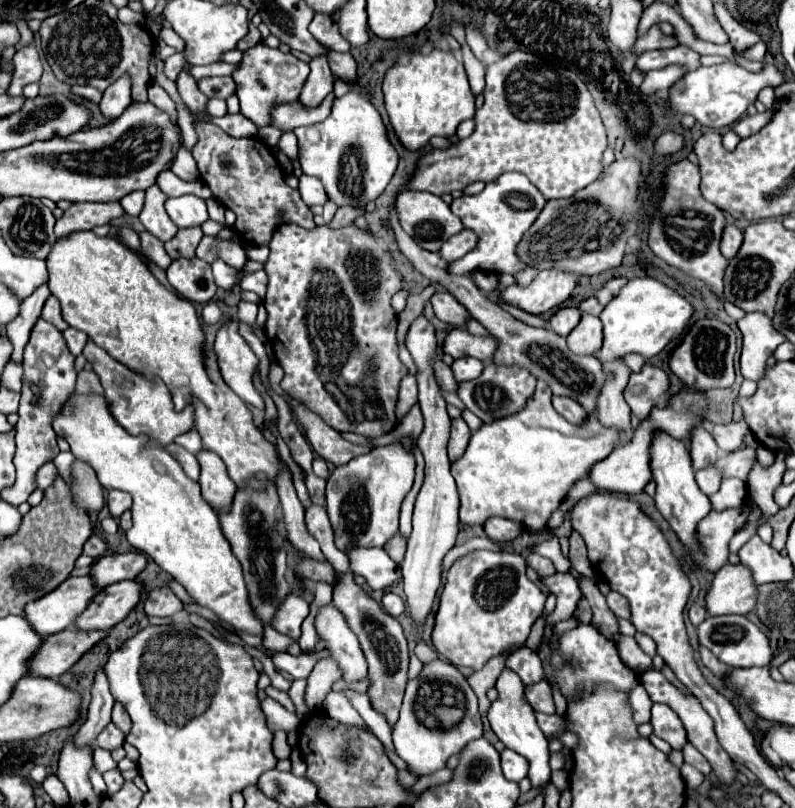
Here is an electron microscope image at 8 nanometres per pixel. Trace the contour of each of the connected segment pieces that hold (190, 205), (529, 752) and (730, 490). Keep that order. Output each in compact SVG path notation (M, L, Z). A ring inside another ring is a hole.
M182 195L168 199L166 211L178 229L200 227L202 223L208 221L206 203L196 195Z
M506 667L496 681L496 689L498 689L500 697L492 703L492 707L488 711L488 721L492 725L492 731L498 735L498 739L508 749L512 749L528 759L528 779L534 789L540 789L550 783L550 765L548 765L550 751L548 751L548 739L544 737L544 733L540 731L540 727L536 723L534 709L530 707L530 703L524 697L524 683L512 669Z
M724 479L718 493L710 495L710 501L712 501L712 507L716 511L724 511L724 509L730 509L730 507L740 507L744 505L746 501L746 483L740 481L740 479Z

